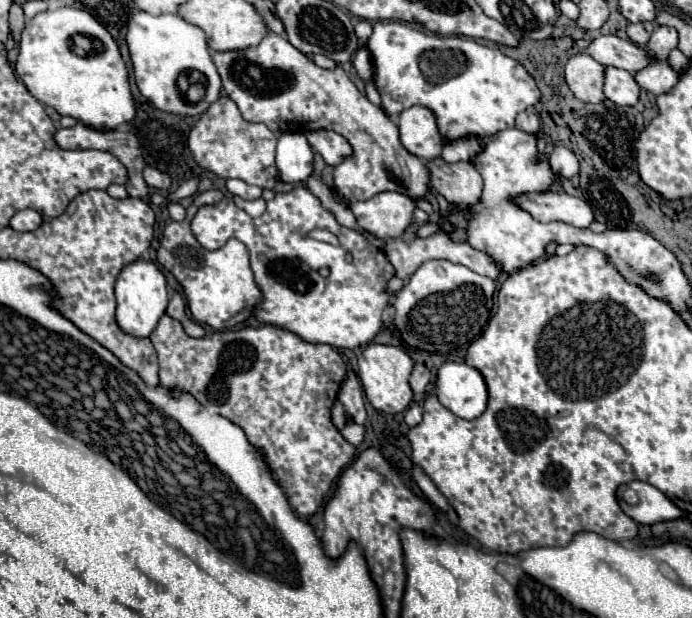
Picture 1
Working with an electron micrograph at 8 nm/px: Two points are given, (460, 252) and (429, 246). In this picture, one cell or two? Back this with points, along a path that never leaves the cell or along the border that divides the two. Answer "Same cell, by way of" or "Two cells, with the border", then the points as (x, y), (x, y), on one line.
Same cell, by way of (445, 251)

